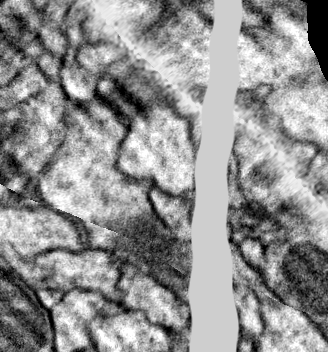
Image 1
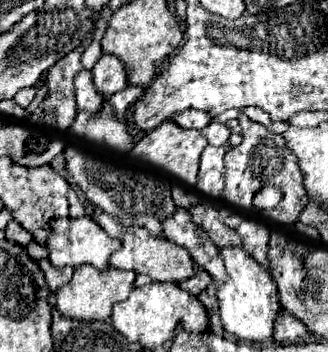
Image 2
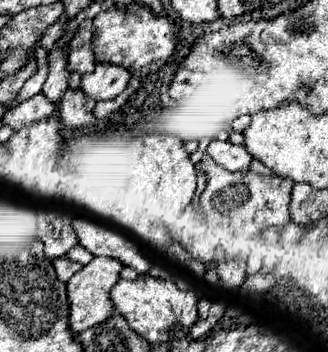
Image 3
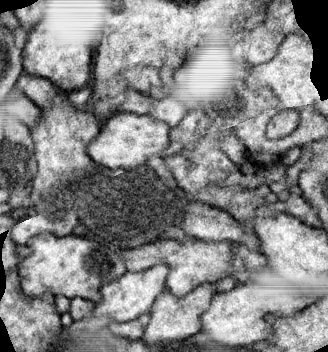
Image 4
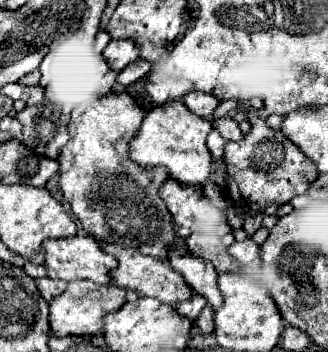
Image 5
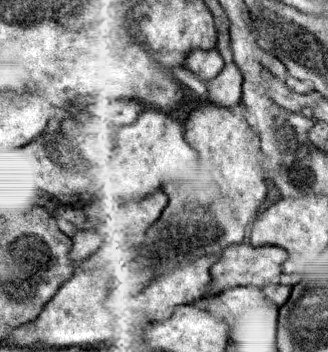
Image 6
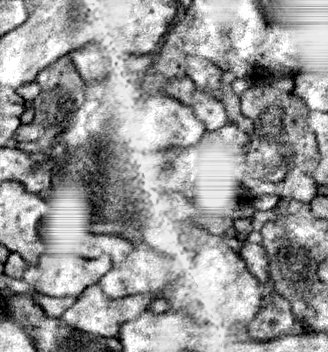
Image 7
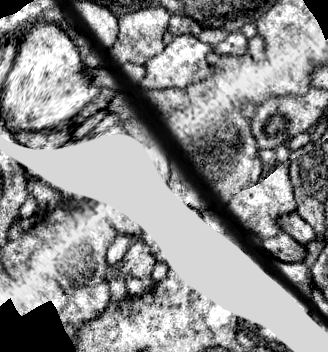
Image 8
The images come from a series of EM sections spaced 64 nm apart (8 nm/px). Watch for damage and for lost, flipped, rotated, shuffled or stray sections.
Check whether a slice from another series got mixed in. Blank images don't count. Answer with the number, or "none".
none

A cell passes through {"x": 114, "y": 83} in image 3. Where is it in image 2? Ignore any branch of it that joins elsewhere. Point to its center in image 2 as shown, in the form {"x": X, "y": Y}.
{"x": 109, "y": 74}

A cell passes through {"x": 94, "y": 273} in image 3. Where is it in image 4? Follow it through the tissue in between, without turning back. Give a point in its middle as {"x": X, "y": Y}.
{"x": 174, "y": 318}

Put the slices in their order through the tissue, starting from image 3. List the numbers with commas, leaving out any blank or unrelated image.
3, 1, 6, 5, 2, 8, 4, 7

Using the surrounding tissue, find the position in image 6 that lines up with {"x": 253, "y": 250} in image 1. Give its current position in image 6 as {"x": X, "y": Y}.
{"x": 85, "y": 240}

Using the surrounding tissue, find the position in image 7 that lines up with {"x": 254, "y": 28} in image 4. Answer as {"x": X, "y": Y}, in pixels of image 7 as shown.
{"x": 326, "y": 76}

